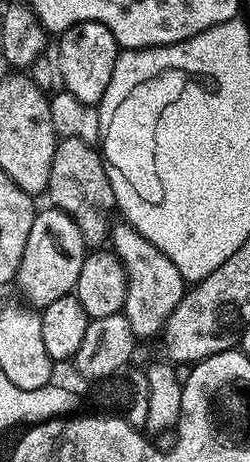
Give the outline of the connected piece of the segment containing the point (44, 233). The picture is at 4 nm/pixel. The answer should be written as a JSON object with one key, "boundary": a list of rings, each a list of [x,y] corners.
{"boundary":[[[40,207],[35,213],[17,277],[17,284],[28,296],[26,299],[39,310],[49,306],[49,302],[57,302],[57,298],[74,293],[77,274],[81,274],[83,260],[89,251],[89,245],[83,240],[74,218],[57,207],[46,207]]]}

